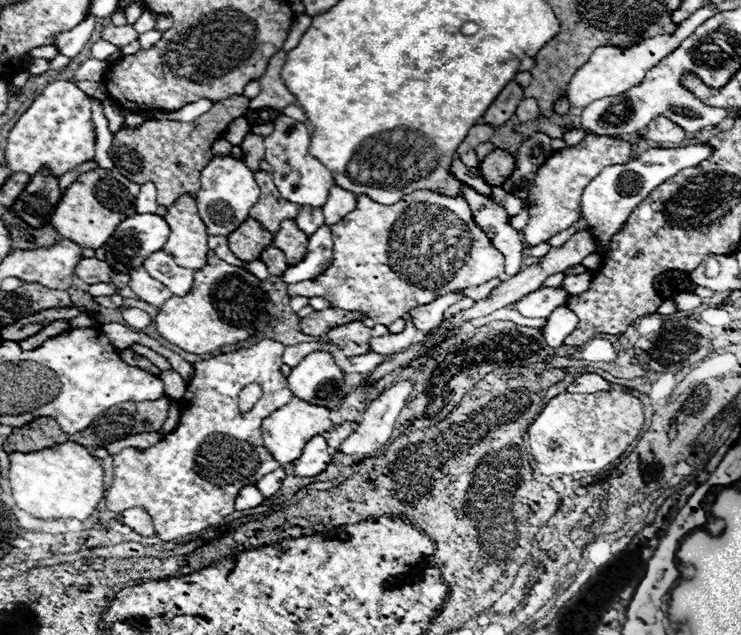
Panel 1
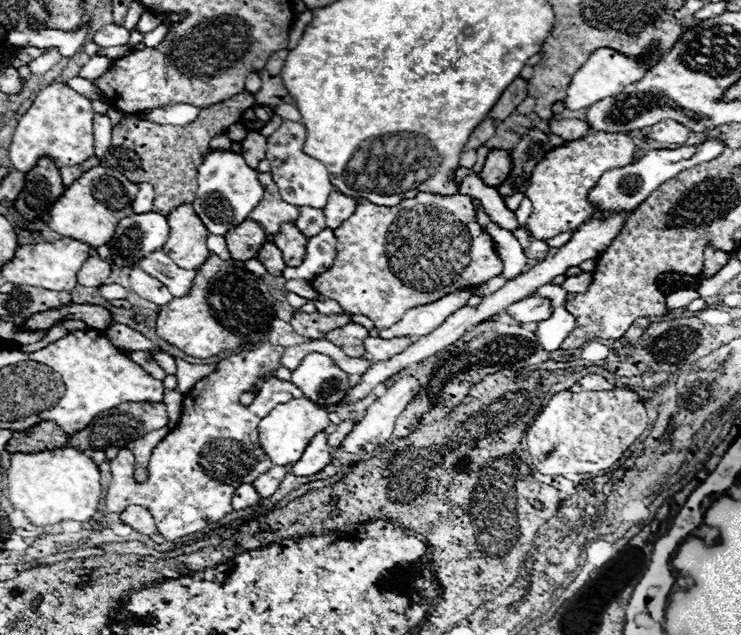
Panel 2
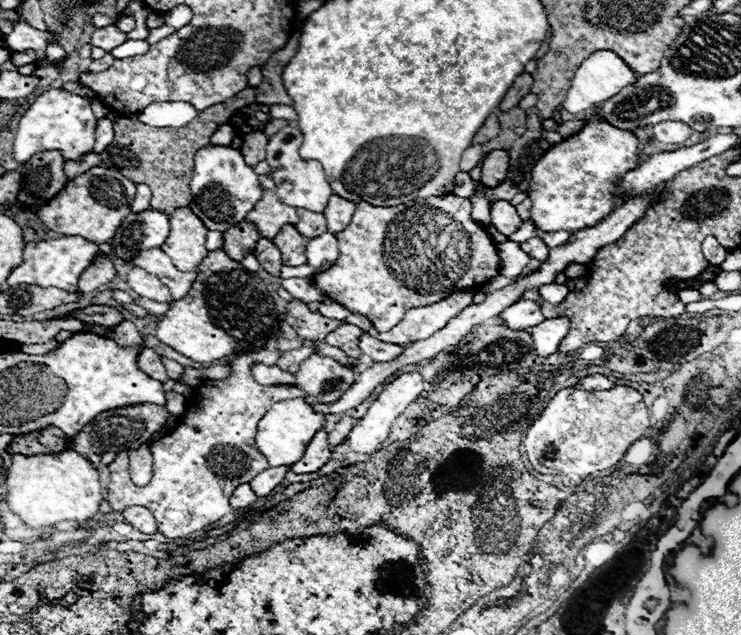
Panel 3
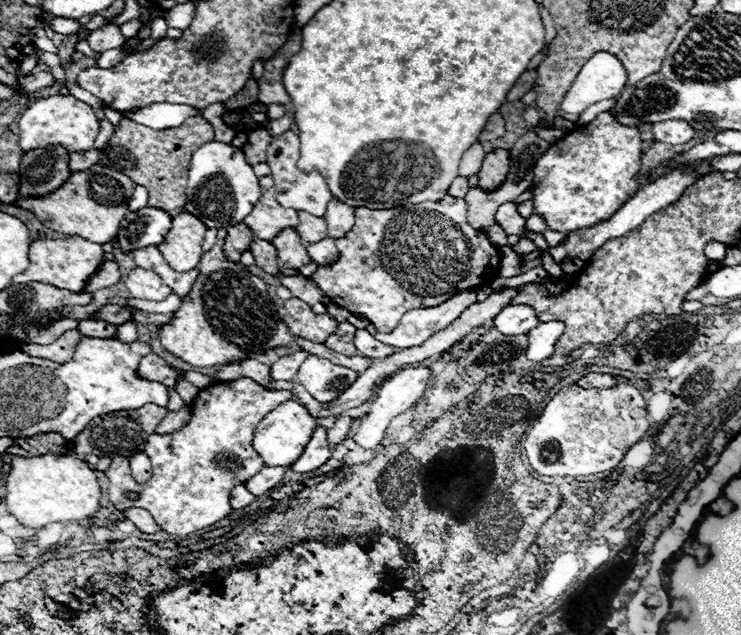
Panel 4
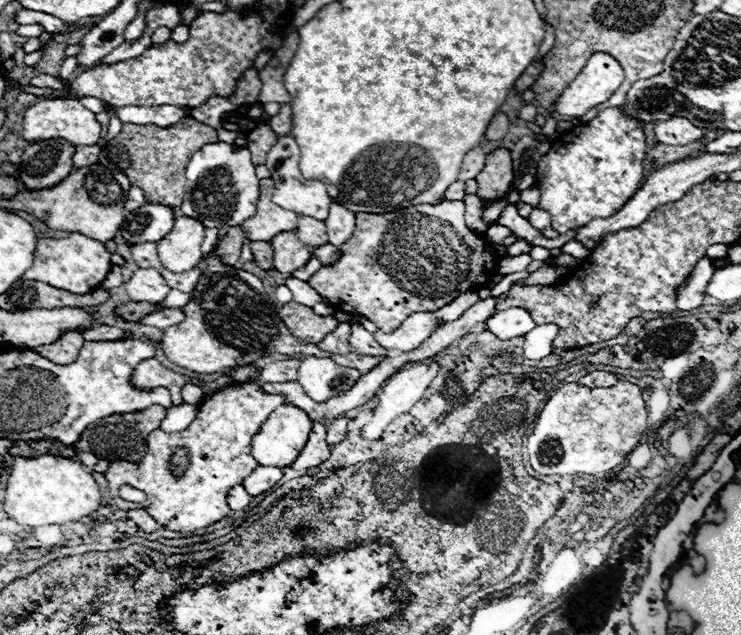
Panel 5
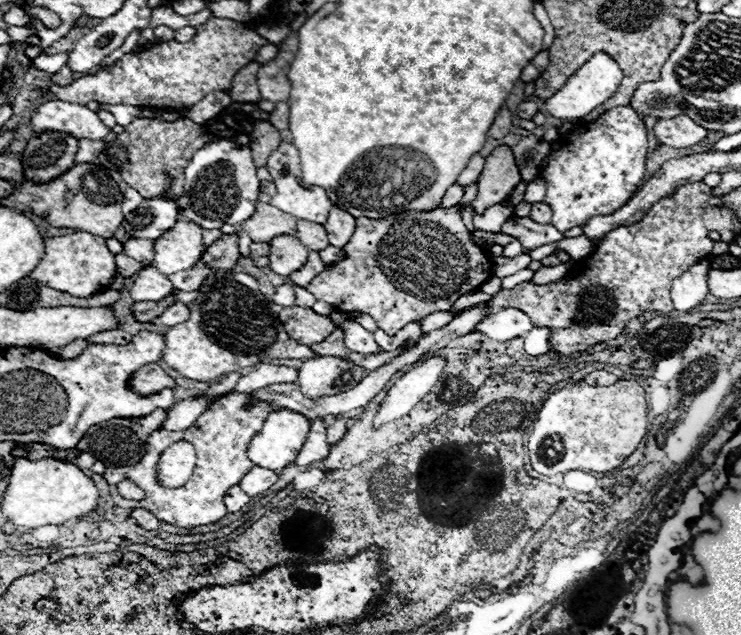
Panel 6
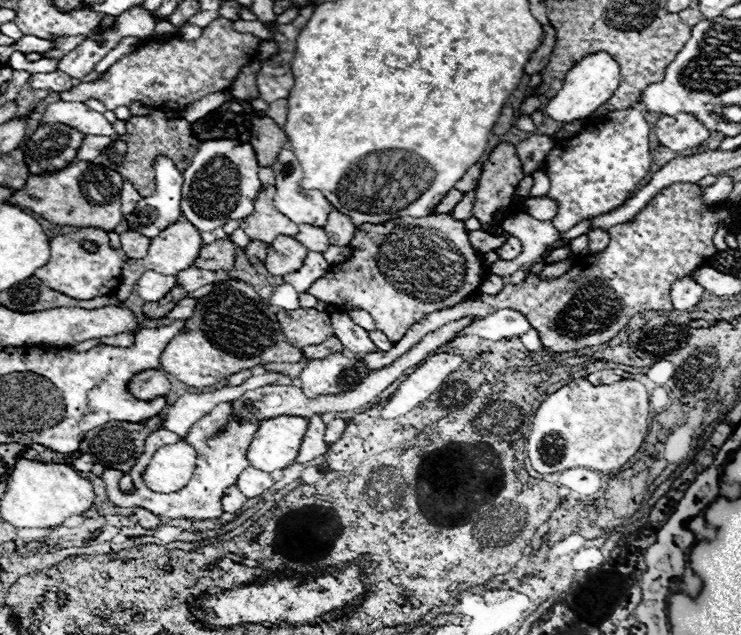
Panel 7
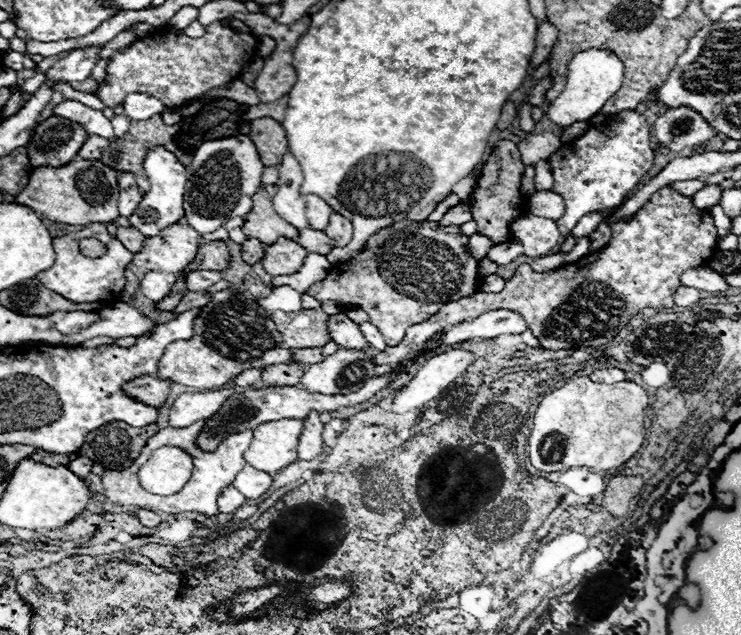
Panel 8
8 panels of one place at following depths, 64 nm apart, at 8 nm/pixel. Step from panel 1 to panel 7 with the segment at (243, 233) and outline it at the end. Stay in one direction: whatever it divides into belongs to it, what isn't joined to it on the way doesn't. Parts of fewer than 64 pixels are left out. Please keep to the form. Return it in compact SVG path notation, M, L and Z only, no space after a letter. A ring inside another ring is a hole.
M230 237L216 240L202 248L200 256L196 258L196 268L204 270L229 271L234 266L234 256L237 246L230 240Z

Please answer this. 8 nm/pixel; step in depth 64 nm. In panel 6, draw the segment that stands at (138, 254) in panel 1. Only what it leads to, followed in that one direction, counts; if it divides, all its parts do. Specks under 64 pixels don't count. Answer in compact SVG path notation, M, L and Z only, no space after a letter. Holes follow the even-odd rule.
M166 196L148 198L140 204L140 208L124 216L126 226L130 230L126 234L134 238L156 240L176 224L178 210L178 204Z

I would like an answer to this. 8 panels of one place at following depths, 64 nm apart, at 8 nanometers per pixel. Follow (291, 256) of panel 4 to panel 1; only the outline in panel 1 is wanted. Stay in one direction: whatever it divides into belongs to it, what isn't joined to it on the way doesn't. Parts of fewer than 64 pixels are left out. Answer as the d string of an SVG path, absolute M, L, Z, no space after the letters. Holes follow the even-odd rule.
M284 220L284 224L280 224L280 232L276 232L274 236L274 246L280 248L288 260L290 266L298 264L304 260L306 256L306 246L308 246L308 236L296 226L294 220Z

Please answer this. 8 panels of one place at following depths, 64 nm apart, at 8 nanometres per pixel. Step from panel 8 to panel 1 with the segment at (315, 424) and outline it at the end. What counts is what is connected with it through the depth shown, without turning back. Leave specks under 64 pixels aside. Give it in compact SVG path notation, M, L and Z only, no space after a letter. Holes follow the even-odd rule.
M318 434L304 446L300 460L294 462L294 468L292 468L294 476L300 476L300 478L316 476L330 464L330 460L332 460L332 456L328 454L326 438L322 434Z

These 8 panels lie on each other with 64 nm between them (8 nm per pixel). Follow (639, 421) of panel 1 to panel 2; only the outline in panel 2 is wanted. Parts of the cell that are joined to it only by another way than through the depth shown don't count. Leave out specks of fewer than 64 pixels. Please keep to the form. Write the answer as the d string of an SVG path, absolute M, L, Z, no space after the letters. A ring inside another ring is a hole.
M628 388L602 392L562 390L550 398L540 416L526 430L526 444L534 468L546 476L596 474L608 470L648 428L642 398Z

